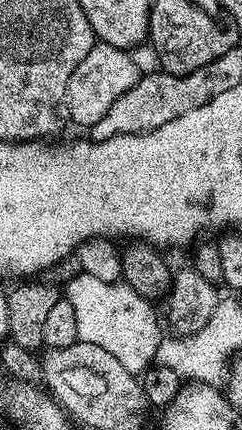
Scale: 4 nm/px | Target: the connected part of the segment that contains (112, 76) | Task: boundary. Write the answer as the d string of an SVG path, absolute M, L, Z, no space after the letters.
M98 41L91 48L91 52L87 52L87 56L83 56L79 68L75 68L75 72L71 72L71 80L67 84L65 108L68 121L72 125L73 122L82 128L95 125L107 112L107 108L111 108L111 104L115 104L115 100L119 100L119 96L123 96L123 92L127 92L127 88L131 88L137 83L143 70L142 67L137 67L137 62L133 57L134 55L130 51L108 46L103 41Z

